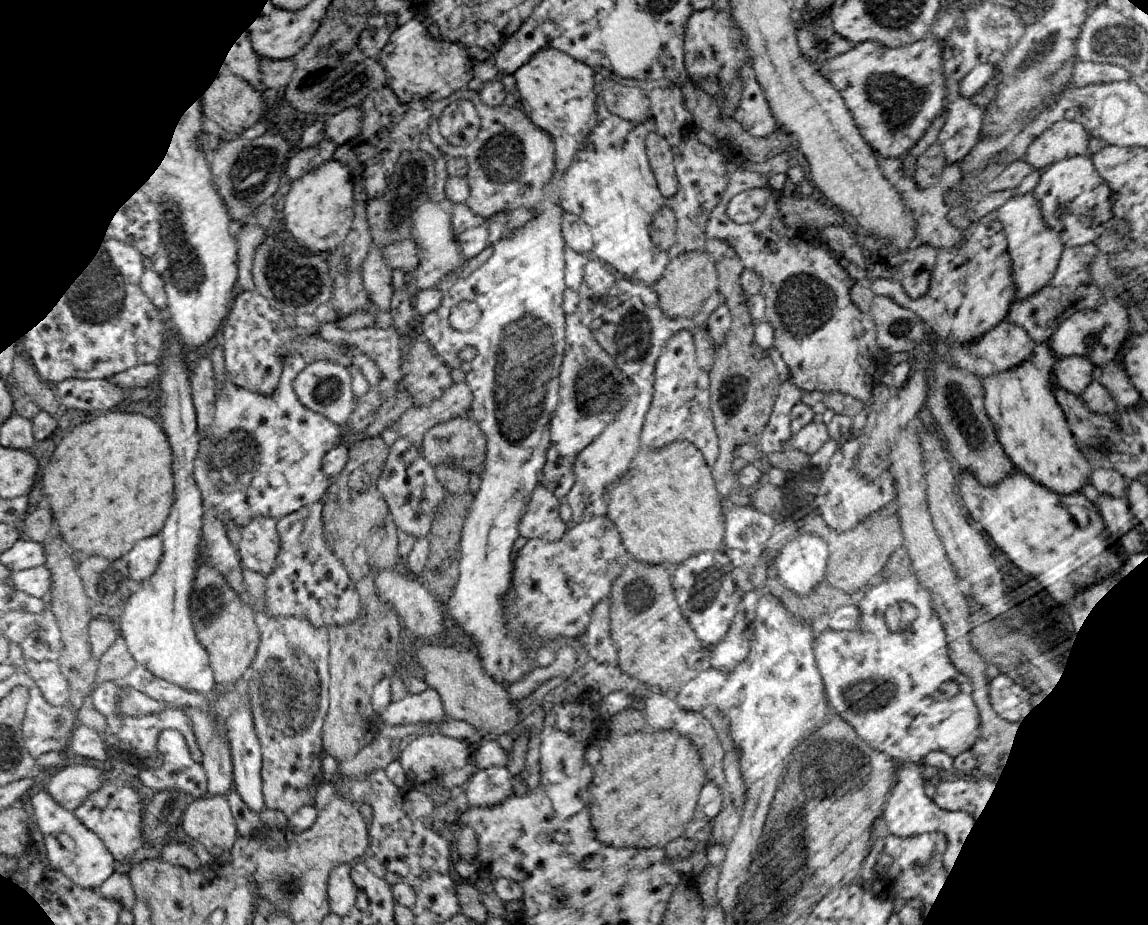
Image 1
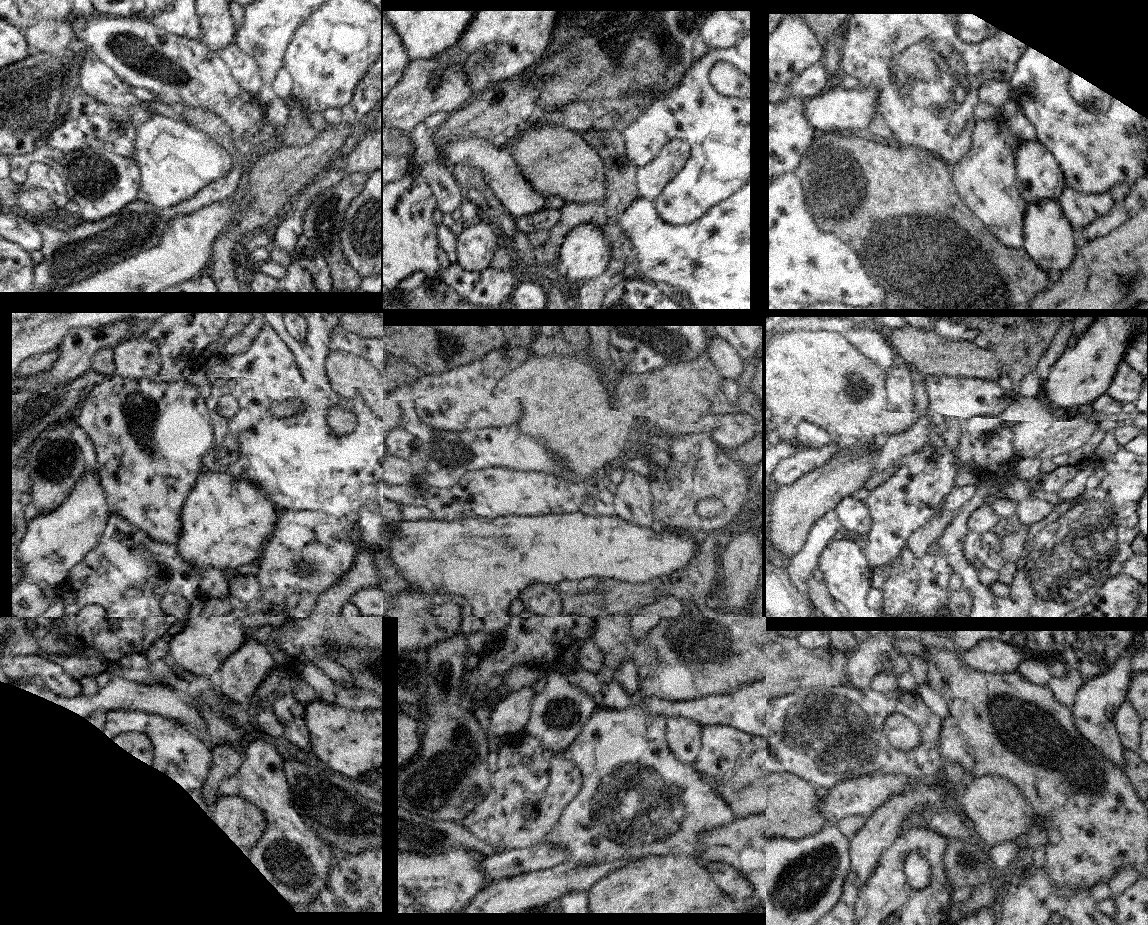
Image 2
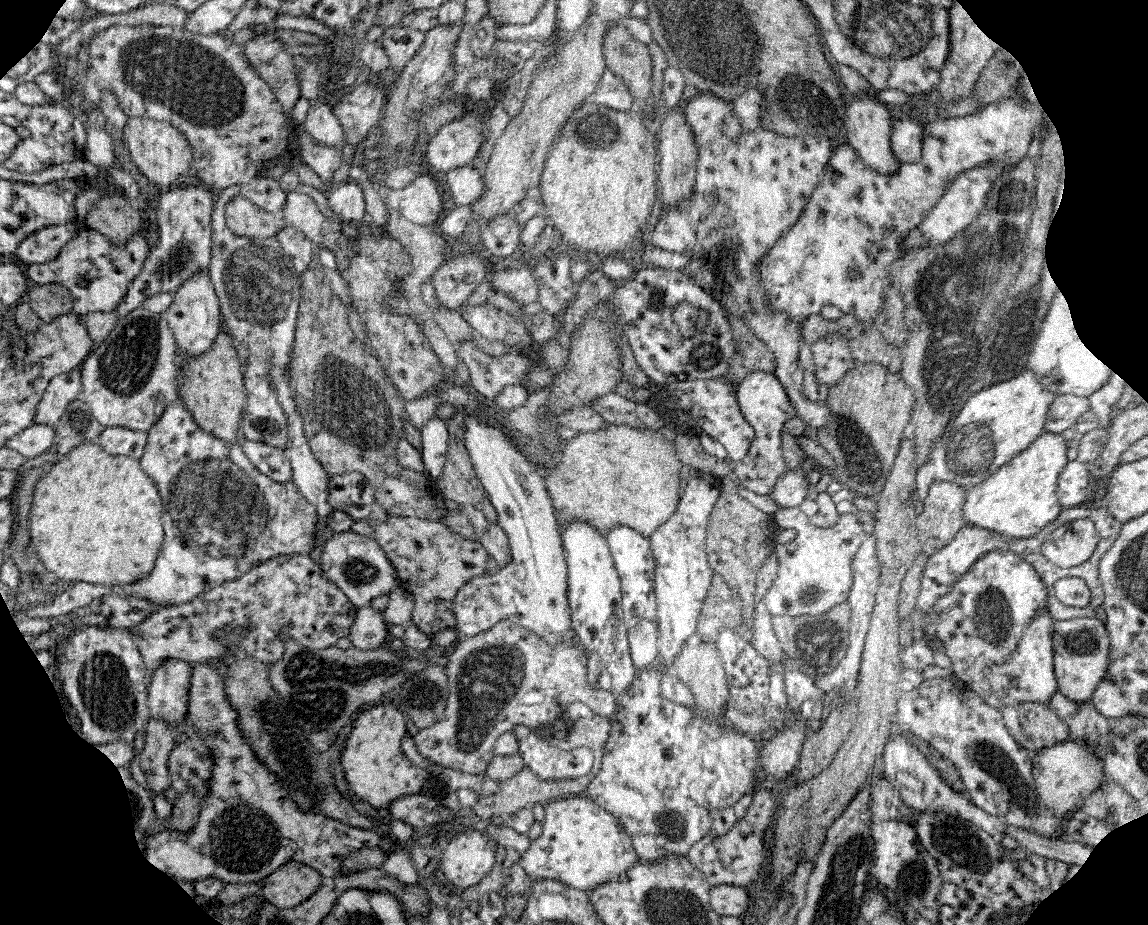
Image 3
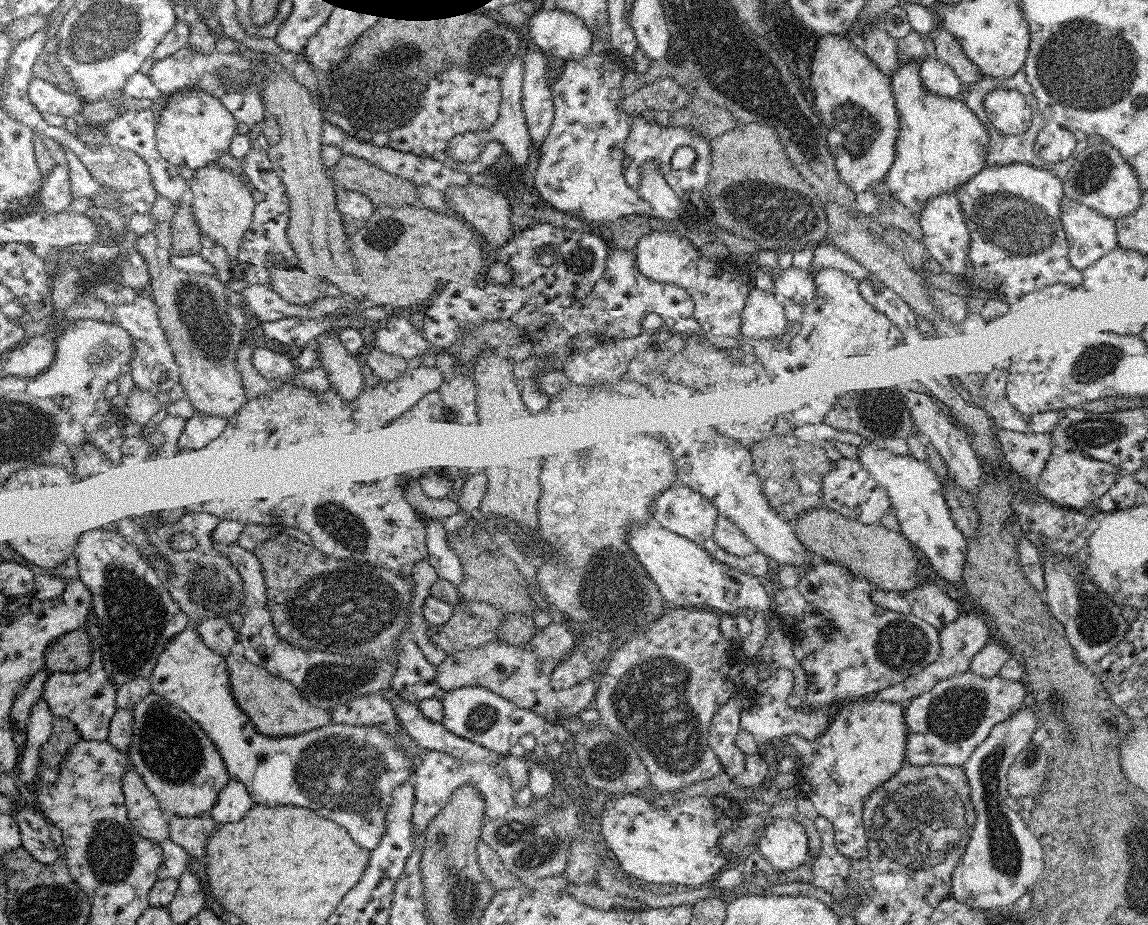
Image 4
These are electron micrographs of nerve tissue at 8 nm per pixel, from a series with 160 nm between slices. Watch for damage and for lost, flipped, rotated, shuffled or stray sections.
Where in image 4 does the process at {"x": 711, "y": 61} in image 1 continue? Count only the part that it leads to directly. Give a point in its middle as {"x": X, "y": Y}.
{"x": 987, "y": 662}

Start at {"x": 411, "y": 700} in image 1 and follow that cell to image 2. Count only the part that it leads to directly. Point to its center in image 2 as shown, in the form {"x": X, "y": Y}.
{"x": 800, "y": 569}

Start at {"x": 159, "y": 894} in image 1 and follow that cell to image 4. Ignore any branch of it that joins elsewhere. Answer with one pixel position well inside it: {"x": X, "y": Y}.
{"x": 17, "y": 422}

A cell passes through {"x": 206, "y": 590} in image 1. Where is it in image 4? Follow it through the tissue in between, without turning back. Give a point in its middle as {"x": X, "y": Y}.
{"x": 274, "y": 706}

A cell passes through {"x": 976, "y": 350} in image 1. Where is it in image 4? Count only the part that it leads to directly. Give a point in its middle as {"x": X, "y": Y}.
{"x": 945, "y": 236}

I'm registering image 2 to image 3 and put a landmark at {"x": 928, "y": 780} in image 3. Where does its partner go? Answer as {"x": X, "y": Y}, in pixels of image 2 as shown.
{"x": 184, "y": 145}

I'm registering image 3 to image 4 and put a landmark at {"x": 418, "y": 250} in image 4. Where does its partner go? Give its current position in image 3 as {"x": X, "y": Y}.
{"x": 606, "y": 190}

